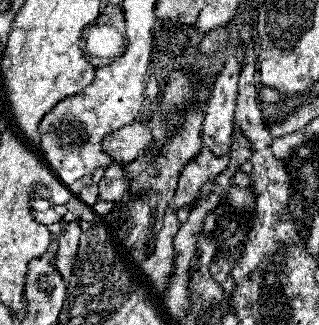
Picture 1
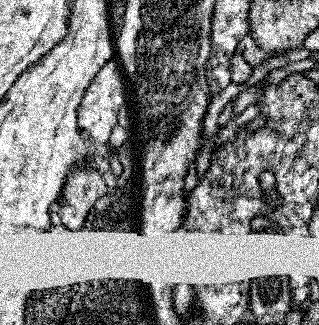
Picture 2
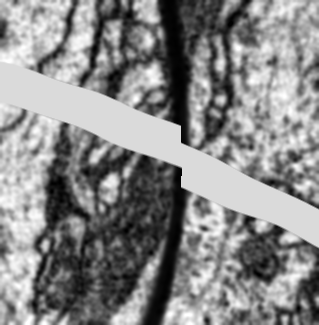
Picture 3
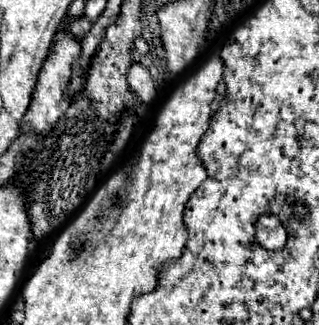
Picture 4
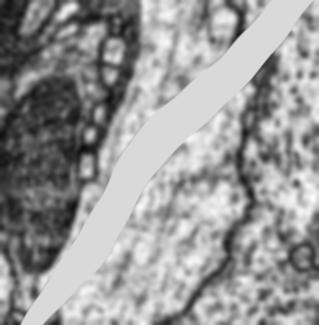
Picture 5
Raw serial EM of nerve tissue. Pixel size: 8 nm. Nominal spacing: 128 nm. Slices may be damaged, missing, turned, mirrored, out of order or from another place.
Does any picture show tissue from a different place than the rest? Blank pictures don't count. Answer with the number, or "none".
none

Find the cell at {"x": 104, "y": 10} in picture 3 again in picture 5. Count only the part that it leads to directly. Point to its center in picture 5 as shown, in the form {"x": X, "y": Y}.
{"x": 41, "y": 8}

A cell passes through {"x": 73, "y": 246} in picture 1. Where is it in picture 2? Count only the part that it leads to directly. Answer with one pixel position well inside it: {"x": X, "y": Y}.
{"x": 87, "y": 183}

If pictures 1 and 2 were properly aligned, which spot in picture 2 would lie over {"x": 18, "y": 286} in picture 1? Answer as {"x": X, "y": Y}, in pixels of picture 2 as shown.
{"x": 18, "y": 314}

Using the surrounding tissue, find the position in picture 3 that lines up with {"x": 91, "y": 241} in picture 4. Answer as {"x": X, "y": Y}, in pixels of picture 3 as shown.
{"x": 118, "y": 268}

